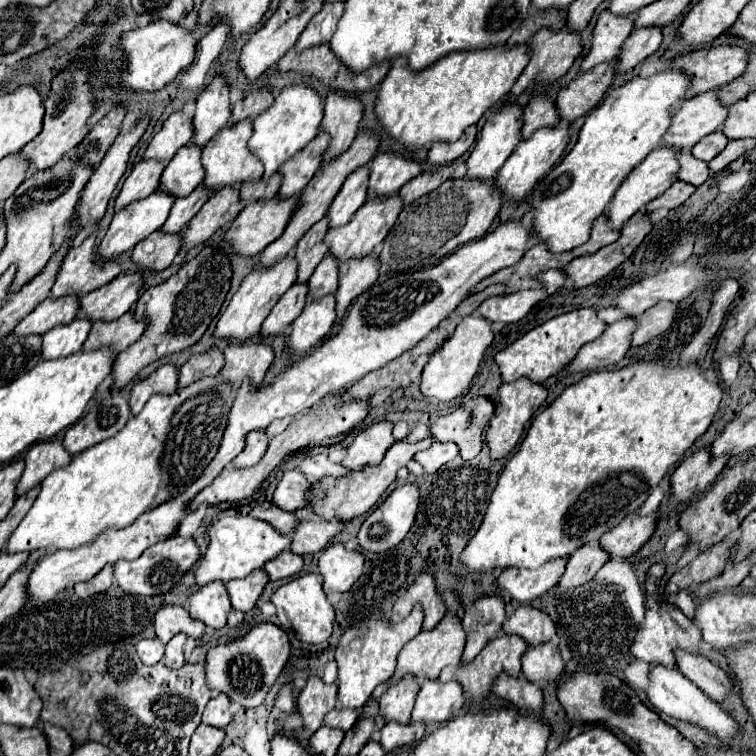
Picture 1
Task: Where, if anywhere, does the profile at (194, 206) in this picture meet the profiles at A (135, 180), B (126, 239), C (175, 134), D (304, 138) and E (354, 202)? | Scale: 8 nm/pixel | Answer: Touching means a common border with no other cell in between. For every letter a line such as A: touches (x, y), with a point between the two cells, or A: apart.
A: apart
B: touches (168, 214)
C: apart
D: apart
E: apart

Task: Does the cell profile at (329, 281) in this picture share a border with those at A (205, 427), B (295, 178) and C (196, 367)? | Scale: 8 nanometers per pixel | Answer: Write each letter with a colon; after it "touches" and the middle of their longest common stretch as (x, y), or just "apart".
A: apart
B: apart
C: apart

